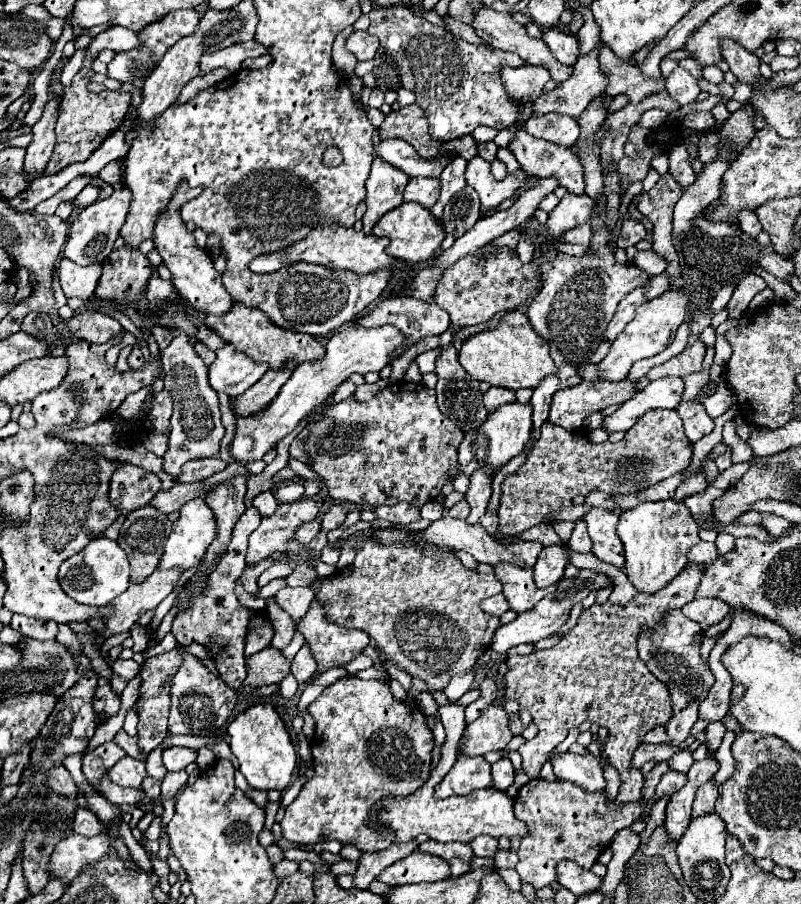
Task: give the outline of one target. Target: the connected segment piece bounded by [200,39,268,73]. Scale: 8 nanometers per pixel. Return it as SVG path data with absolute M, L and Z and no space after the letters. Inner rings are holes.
M246 41L246 43L236 43L236 45L230 45L222 51L216 51L212 55L202 55L200 59L200 69L204 73L210 73L214 69L228 69L230 73L236 73L240 71L240 65L246 61L246 59L254 59L254 57L260 57L260 55L266 55L268 49L258 43L258 41Z

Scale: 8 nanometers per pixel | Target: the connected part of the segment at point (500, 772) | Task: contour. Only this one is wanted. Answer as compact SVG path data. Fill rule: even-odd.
M502 757L492 765L492 777L494 777L494 789L508 791L508 787L514 783L514 767L508 757Z

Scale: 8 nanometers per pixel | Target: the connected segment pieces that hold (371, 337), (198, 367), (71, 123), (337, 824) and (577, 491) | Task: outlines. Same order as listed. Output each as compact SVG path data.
M382 325L382 327L348 327L340 333L334 333L324 349L326 355L322 361L306 361L298 365L298 369L292 373L292 377L284 383L276 399L270 403L266 411L258 411L248 417L238 417L236 421L236 437L232 445L232 455L236 457L238 463L248 463L248 461L258 461L262 459L270 449L276 447L276 443L288 435L300 419L312 415L324 401L330 399L330 395L336 391L336 387L346 381L352 373L366 375L370 371L380 371L388 365L390 353L394 349L400 349L404 345L404 335L392 327L392 325Z
M180 335L162 351L162 373L164 373L164 390L174 399L174 413L170 419L170 447L164 455L162 471L176 479L180 467L186 461L214 457L218 455L220 441L224 437L224 427L220 421L220 407L217 393L208 381L208 367L204 367L202 359L196 355L194 345L188 337Z
M86 51L82 69L74 75L72 85L64 87L60 115L58 115L58 123L56 123L56 147L50 157L50 165L46 165L46 175L54 175L72 163L86 161L102 145L102 141L122 125L122 121L130 109L130 101L132 101L130 93L108 91L108 89L104 89L100 93L88 91L88 83L94 77L92 61L96 61L96 59L98 59L98 53Z
M344 677L322 691L322 695L308 707L316 721L316 733L310 741L314 777L304 783L300 795L286 807L280 823L282 835L294 843L320 843L338 839L340 843L352 843L360 851L382 851L394 835L387 829L366 827L370 807L388 795L406 797L420 789L430 779L430 763L434 737L426 727L426 715L416 701L398 701L382 681L362 681L358 677Z
M652 409L626 431L618 443L588 443L586 435L576 435L558 425L544 423L542 435L532 447L522 467L508 475L502 483L500 495L500 531L504 535L518 535L560 509L572 507L572 497L588 495L598 489L608 495L628 495L652 487L654 483L672 477L688 467L692 459L690 443L686 441L682 419L676 409Z

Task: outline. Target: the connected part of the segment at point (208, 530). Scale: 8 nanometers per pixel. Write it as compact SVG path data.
M188 501L166 541L158 569L190 569L198 565L216 535L218 525L212 509L204 501Z

